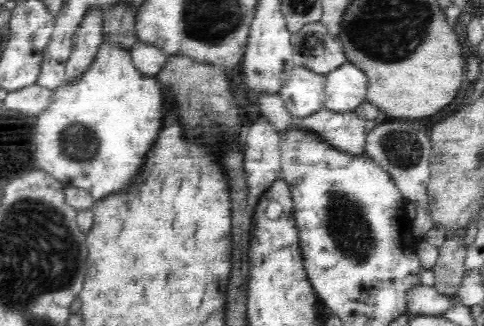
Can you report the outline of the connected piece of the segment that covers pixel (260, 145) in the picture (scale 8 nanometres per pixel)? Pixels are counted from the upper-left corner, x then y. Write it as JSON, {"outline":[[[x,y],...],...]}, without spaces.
{"outline":[[[262,115],[249,128],[243,143],[243,167],[248,185],[248,204],[256,207],[262,195],[278,180],[281,150],[277,130]]]}

